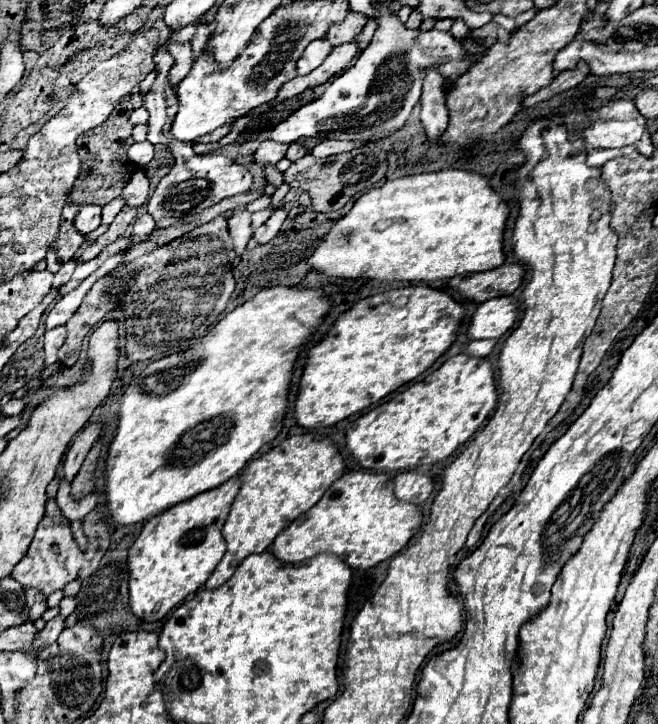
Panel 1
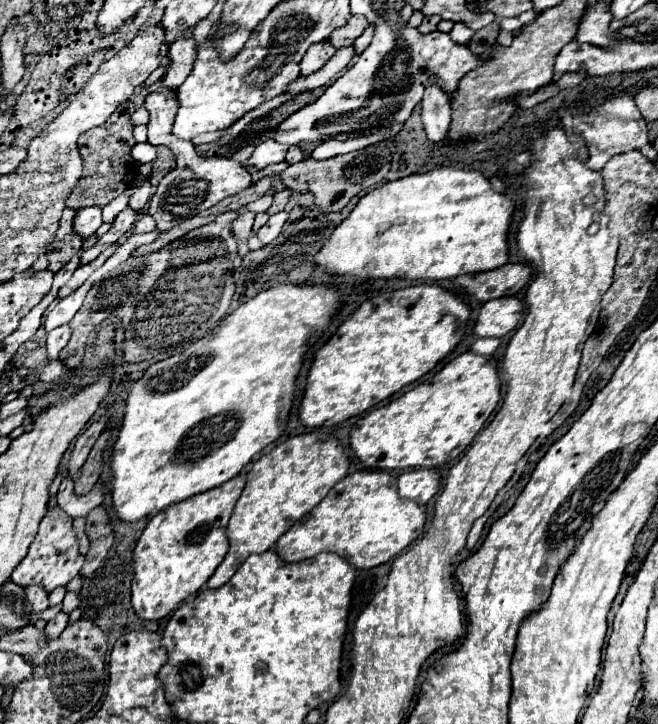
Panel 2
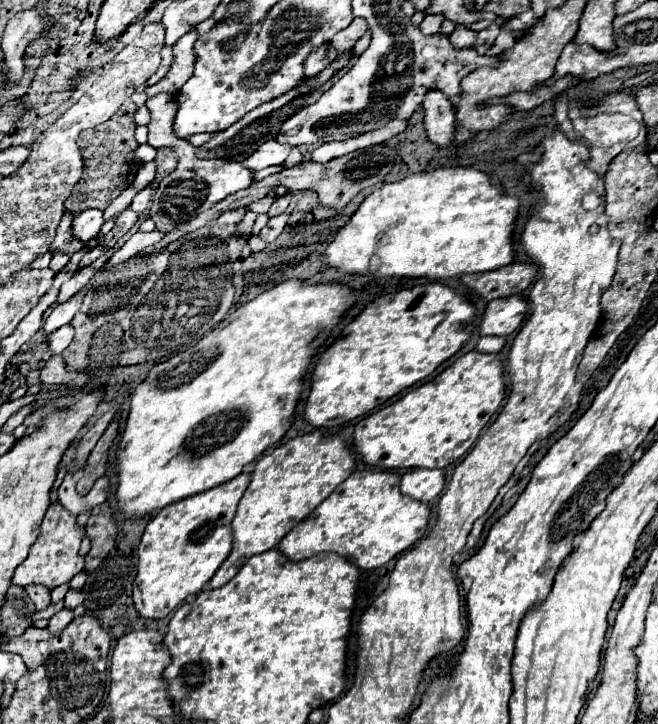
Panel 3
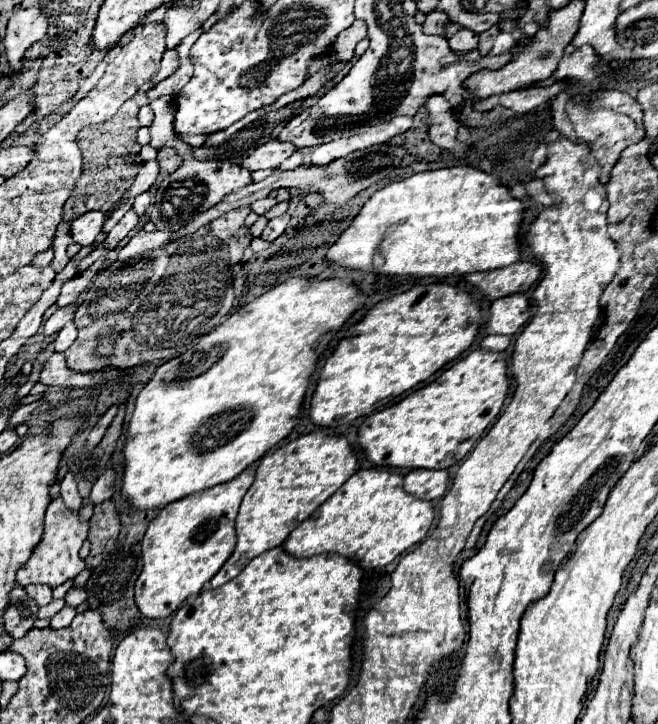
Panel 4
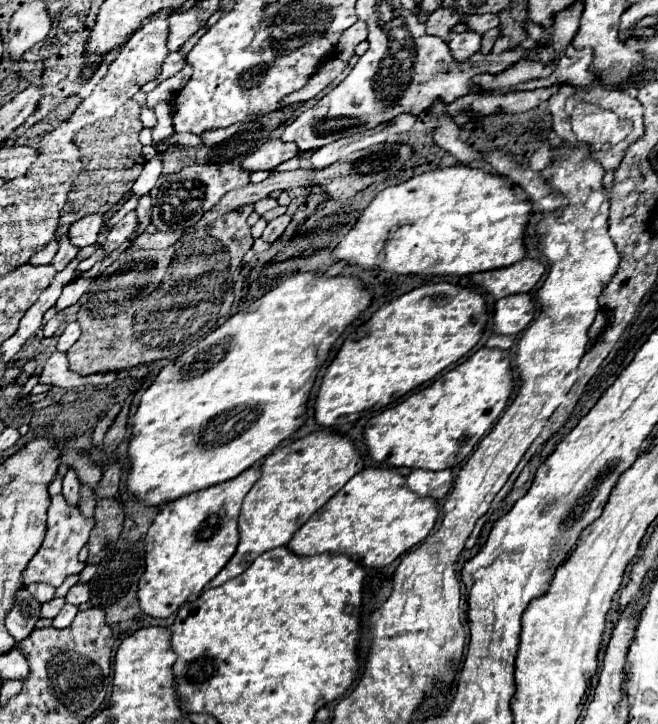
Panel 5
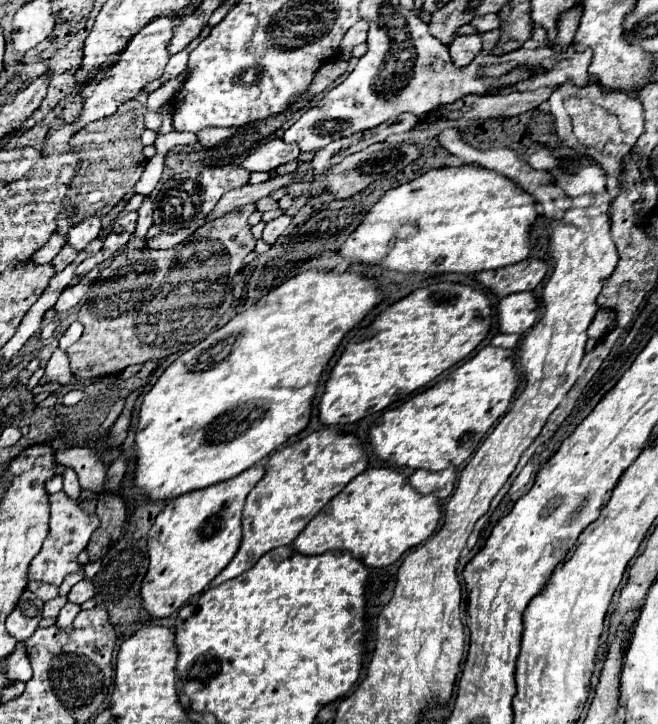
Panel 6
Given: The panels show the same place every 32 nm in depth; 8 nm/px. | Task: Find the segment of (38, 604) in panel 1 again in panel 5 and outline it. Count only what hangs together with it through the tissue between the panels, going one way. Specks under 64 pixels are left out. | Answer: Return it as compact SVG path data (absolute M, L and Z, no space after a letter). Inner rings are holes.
M30 584L26 586L26 590L32 592L32 596L40 602L40 604L46 604L48 600L54 598L54 586L48 586L48 584Z

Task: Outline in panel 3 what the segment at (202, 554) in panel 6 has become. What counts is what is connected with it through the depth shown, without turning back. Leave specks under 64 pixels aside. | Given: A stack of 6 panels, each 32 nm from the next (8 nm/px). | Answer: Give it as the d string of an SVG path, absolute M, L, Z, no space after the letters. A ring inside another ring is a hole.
M242 472L232 478L228 484L220 484L220 488L210 488L208 492L200 492L200 496L190 496L188 500L180 500L158 512L146 526L142 540L138 544L138 574L134 578L134 608L144 618L166 618L178 604L186 600L190 594L198 594L202 586L214 576L220 564L226 560L232 548L232 534L230 534L230 520L236 512L238 500L250 482L250 474Z

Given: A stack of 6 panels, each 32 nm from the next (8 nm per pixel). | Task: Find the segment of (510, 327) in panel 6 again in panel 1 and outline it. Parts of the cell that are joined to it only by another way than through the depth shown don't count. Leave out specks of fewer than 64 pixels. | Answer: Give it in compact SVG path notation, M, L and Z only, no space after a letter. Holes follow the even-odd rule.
M512 296L492 298L482 302L476 312L470 316L468 338L470 340L486 340L486 338L500 338L516 320L518 302Z

